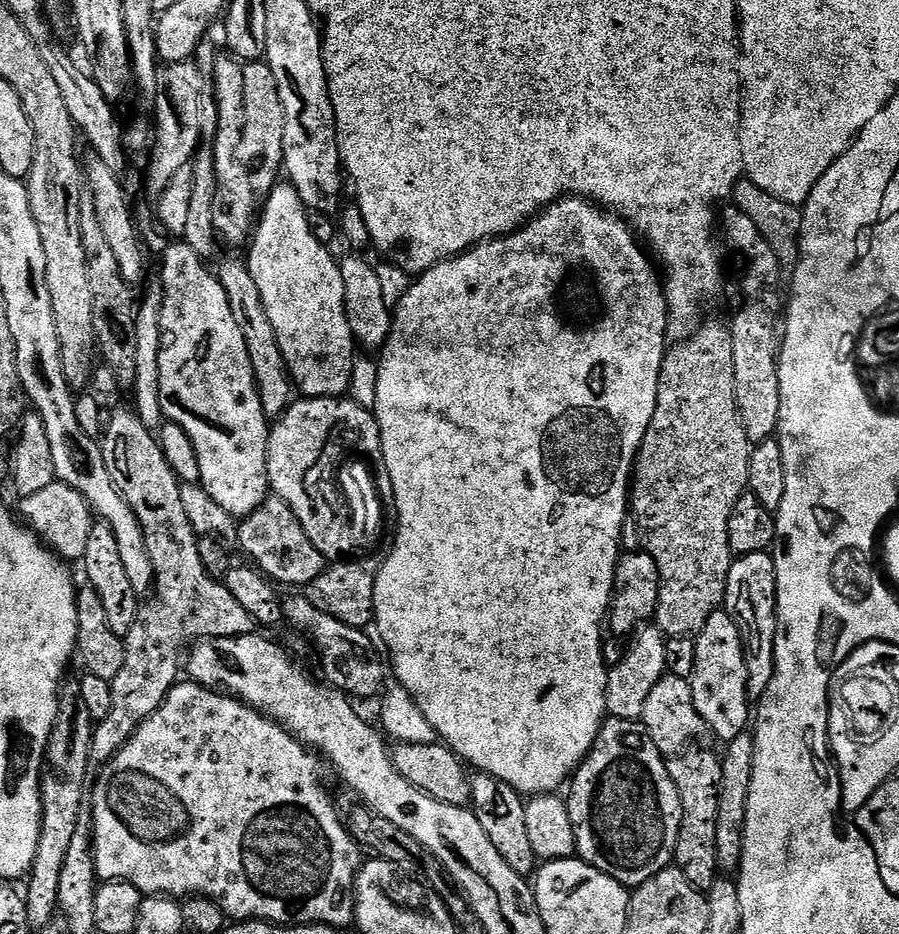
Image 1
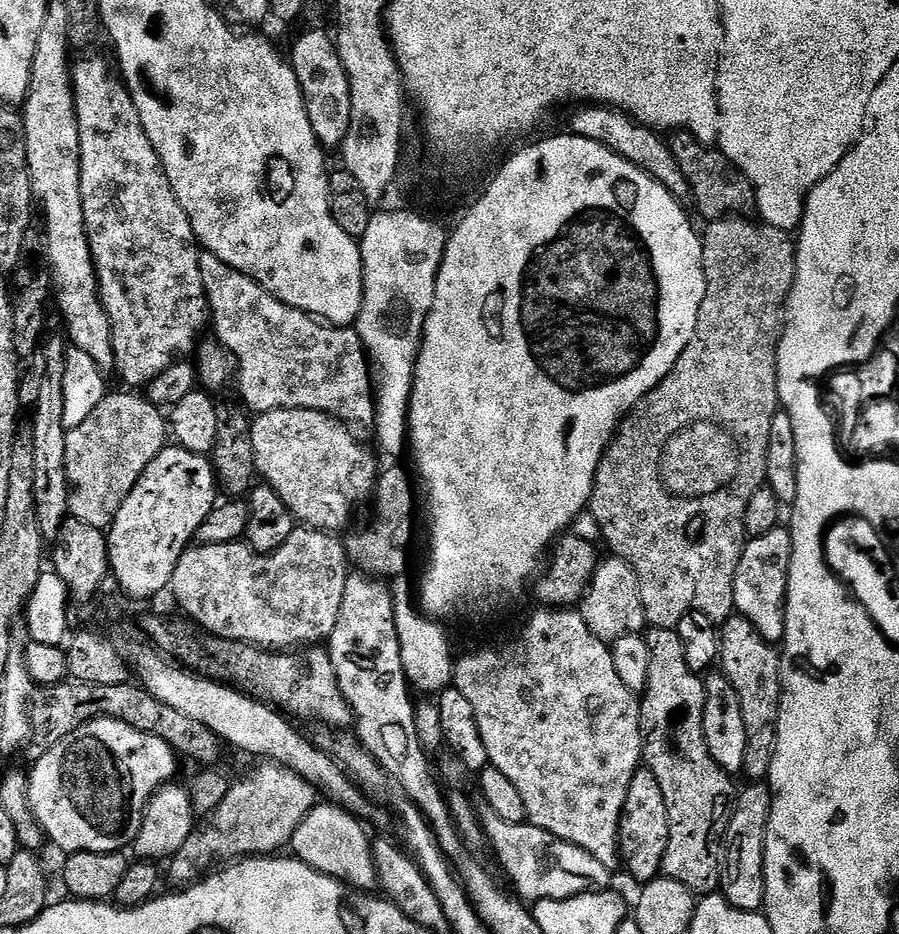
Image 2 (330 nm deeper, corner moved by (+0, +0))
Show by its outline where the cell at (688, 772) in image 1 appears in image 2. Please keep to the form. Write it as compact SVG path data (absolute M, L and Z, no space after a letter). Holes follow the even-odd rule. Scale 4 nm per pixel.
M653 651L652 669L648 675L646 697L648 704L640 709L640 729L644 732L643 763L658 778L662 786L662 798L666 798L668 811L668 845L664 855L663 875L669 880L677 880L693 894L712 894L721 887L722 877L726 871L726 837L728 834L727 819L730 815L729 805L720 799L724 788L720 785L722 773L717 768L704 737L704 680L691 672L683 663L677 663L672 676L672 656L668 652Z

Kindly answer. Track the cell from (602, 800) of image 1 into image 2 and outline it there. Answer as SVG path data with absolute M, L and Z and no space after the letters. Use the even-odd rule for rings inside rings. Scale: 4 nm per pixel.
M642 766L634 774L630 782L630 790L626 794L624 812L620 816L620 842L618 852L624 855L624 864L628 872L639 882L655 880L661 875L664 866L664 855L668 845L670 826L668 825L668 811L666 810L666 798L662 798L662 786L658 786L658 778L646 766Z

